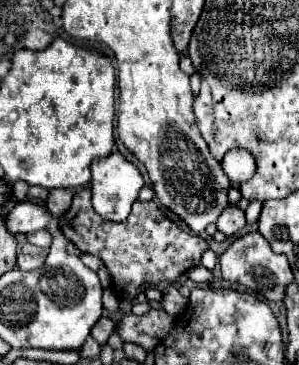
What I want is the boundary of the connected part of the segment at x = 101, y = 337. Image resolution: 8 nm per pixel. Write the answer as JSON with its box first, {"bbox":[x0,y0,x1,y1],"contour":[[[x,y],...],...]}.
{"bbox":[91,317,115,345],"contour":[[[101,317],[95,325],[93,325],[93,329],[91,329],[91,337],[99,343],[99,345],[105,345],[107,343],[107,339],[109,339],[109,335],[115,331],[115,323],[109,319],[109,317]]]}

